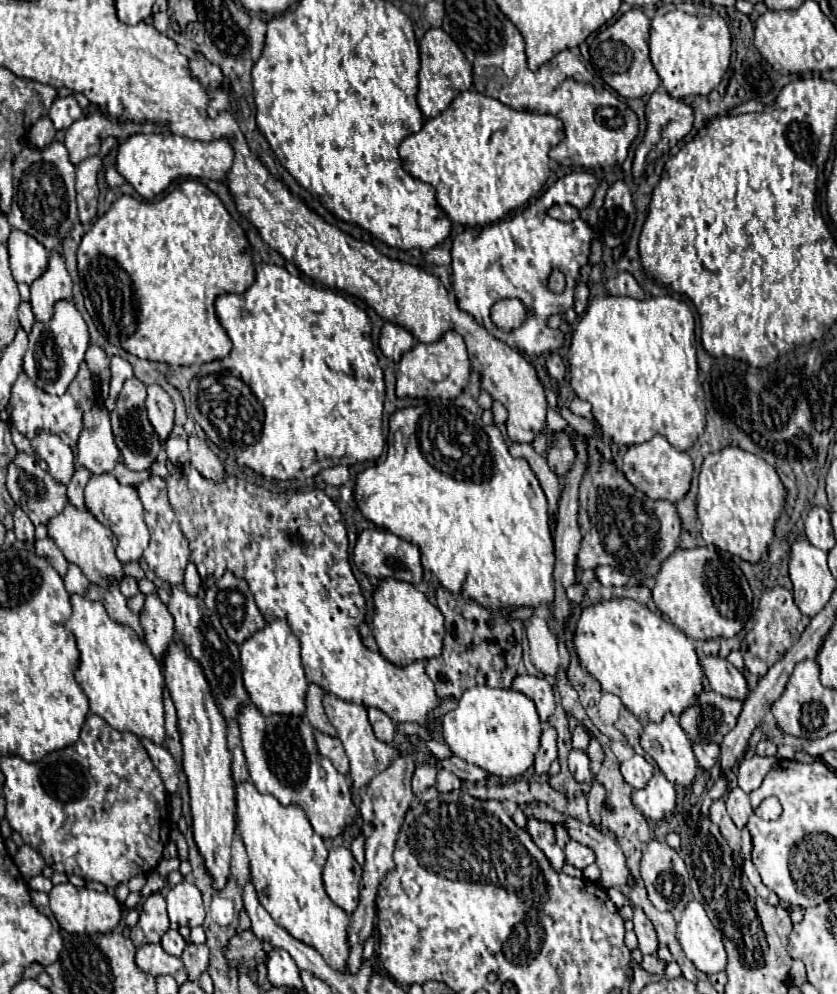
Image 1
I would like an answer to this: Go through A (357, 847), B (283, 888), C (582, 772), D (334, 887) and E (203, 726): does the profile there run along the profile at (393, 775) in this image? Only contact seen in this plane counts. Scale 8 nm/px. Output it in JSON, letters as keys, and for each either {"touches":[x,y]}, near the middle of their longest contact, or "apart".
{"A":{"touches":[364,845]},"B":{"touches":[348,944]},"C":"apart","D":{"touches":[358,890]},"E":"apart"}

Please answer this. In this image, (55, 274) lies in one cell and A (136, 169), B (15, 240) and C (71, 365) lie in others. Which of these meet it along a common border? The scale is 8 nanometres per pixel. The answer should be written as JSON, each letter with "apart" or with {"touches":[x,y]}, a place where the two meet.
{"A":"apart","B":{"touches":[43,271]},"C":{"touches":[52,310]}}

